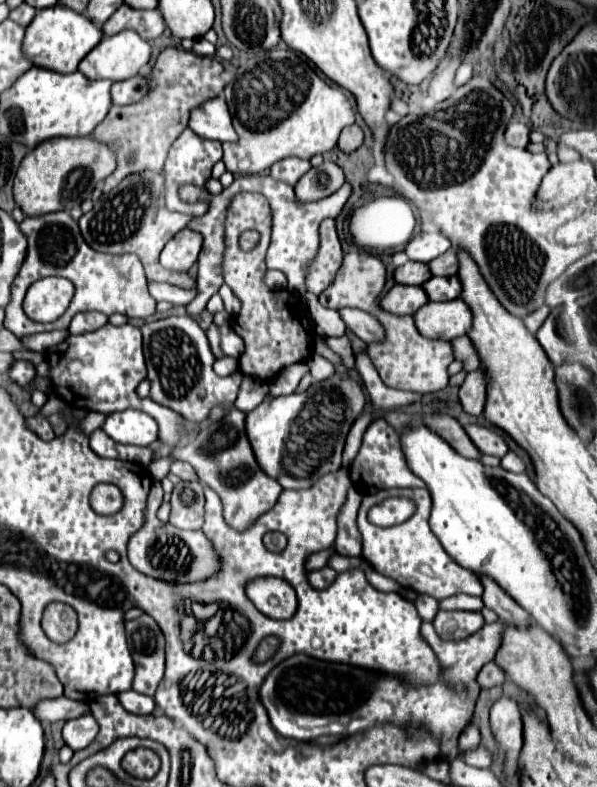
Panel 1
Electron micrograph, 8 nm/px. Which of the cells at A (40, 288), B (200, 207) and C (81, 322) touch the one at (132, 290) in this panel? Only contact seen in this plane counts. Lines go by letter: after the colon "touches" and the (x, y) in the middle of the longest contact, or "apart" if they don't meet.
A: touches (38, 280)
B: apart
C: touches (87, 311)

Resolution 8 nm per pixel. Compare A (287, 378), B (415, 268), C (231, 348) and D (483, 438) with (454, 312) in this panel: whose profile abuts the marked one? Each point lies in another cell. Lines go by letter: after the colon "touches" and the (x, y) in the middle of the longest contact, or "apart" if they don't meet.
A: apart
B: apart
C: apart
D: apart

